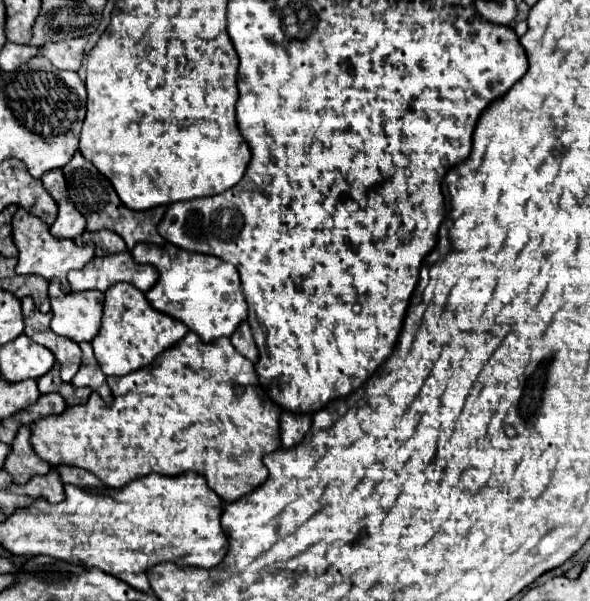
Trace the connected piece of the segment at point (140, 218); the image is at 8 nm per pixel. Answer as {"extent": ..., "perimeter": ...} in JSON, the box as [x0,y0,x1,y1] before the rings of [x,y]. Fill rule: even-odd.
{"extent":[62,150,166,250],"perimeter":[[[80,150],[74,154],[74,158],[62,166],[62,172],[66,176],[66,184],[68,184],[68,194],[70,200],[74,202],[74,206],[78,206],[78,210],[86,216],[88,220],[88,230],[114,230],[116,234],[120,234],[128,246],[128,250],[132,250],[136,246],[136,242],[154,242],[154,244],[162,244],[162,236],[156,230],[156,224],[160,222],[160,218],[164,216],[166,206],[158,206],[152,210],[142,210],[142,212],[134,212],[130,208],[124,206],[124,202],[118,198],[118,194],[114,192],[114,186],[110,184],[110,180],[100,174],[92,162],[88,162]]]}

